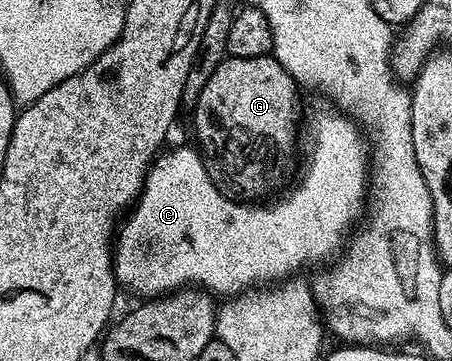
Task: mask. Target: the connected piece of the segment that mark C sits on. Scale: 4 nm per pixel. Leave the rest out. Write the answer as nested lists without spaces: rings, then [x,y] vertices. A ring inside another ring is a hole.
[[[328,108],[319,110],[313,117],[313,150],[309,153],[309,162],[305,165],[305,174],[302,175],[301,182],[290,191],[289,197],[275,202],[274,205],[257,205],[261,203],[240,205],[239,202],[224,197],[221,194],[224,192],[209,177],[209,173],[205,169],[205,162],[196,148],[173,149],[170,153],[162,152],[150,165],[149,172],[145,175],[145,184],[135,204],[128,210],[128,213],[130,212],[129,218],[125,222],[123,222],[124,220],[120,222],[119,232],[115,237],[115,252],[111,257],[116,284],[120,288],[122,285],[123,288],[138,293],[141,299],[156,299],[186,287],[200,287],[210,295],[216,295],[218,298],[221,296],[221,299],[229,299],[234,295],[244,294],[254,287],[261,287],[266,283],[280,283],[286,278],[292,278],[294,275],[301,273],[300,269],[304,265],[309,265],[312,261],[325,261],[338,248],[337,253],[346,244],[347,238],[350,236],[349,225],[355,224],[357,220],[359,220],[358,222],[362,220],[361,204],[366,204],[367,201],[367,178],[371,173],[371,153],[370,150],[365,150],[365,137],[357,130],[359,128],[358,122],[336,108]]]

